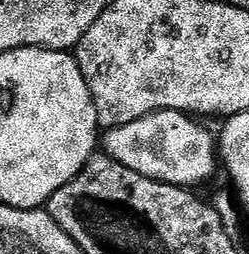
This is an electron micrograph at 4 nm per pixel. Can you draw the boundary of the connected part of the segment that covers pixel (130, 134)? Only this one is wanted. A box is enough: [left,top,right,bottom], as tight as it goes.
[100,111,220,189]

